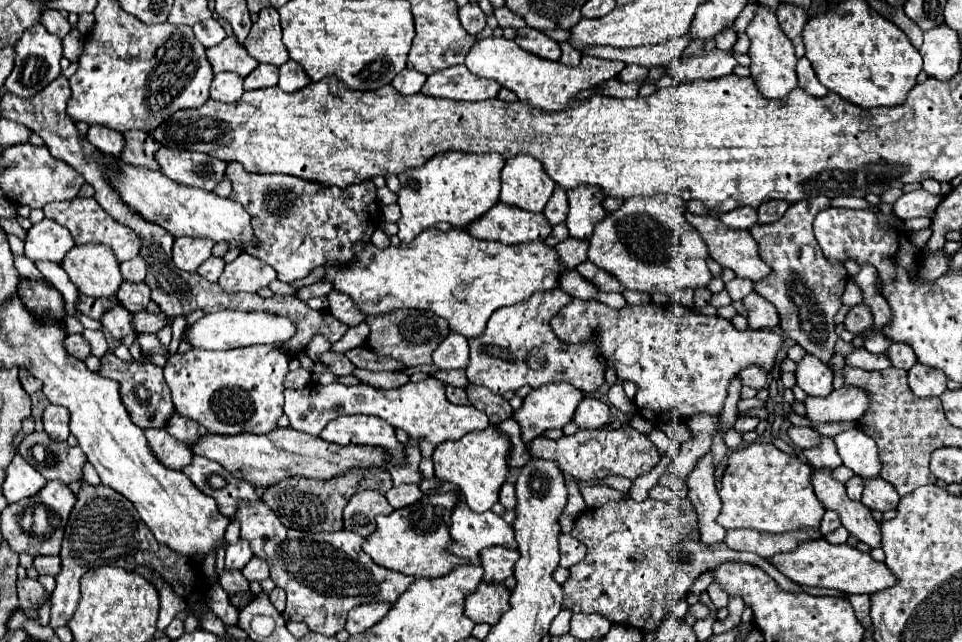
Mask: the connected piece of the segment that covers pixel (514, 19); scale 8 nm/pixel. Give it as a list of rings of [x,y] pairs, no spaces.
[[[505,6],[503,8],[497,8],[495,10],[495,16],[497,16],[497,20],[499,20],[499,26],[501,28],[515,28],[515,30],[519,30],[519,28],[523,28],[525,26],[525,22],[523,22],[523,18],[519,18],[517,14],[513,14],[511,10],[507,10]]]

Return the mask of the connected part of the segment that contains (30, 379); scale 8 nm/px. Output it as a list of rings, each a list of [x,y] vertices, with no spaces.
[[[19,370],[19,380],[21,380],[23,390],[25,390],[27,394],[33,394],[33,392],[41,390],[41,382],[39,382],[39,378],[35,378],[35,376],[29,374],[27,370]]]

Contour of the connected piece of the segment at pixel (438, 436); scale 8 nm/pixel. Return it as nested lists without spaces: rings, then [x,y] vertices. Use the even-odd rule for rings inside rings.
[[[427,378],[421,382],[407,382],[405,386],[393,390],[373,388],[369,384],[357,386],[343,386],[343,384],[329,384],[323,386],[319,382],[309,382],[305,388],[299,390],[285,390],[285,404],[283,412],[289,416],[291,428],[299,432],[307,432],[319,436],[321,430],[337,416],[345,414],[371,414],[387,420],[391,426],[405,430],[413,440],[427,438],[431,444],[441,444],[445,440],[459,440],[467,432],[483,430],[489,426],[485,412],[479,412],[471,404],[457,406],[447,402],[443,394],[443,382],[435,378]]]

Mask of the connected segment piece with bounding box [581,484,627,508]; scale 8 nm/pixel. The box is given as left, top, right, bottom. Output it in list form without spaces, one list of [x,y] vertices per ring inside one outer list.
[[[593,484],[593,486],[583,486],[581,490],[583,500],[587,504],[587,508],[595,508],[595,506],[603,506],[603,502],[609,500],[617,500],[617,498],[627,498],[627,494],[617,492],[609,486],[601,486],[601,484]]]

